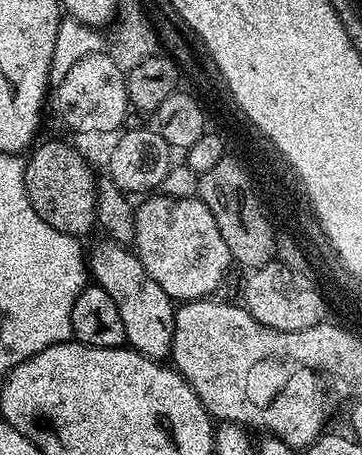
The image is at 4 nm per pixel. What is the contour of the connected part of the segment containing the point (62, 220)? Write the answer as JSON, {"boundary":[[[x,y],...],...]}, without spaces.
{"boundary":[[[41,142],[29,151],[25,159],[24,180],[28,200],[32,200],[36,216],[40,216],[44,224],[52,224],[56,232],[83,236],[82,234],[88,233],[90,229],[94,230],[97,223],[96,173],[94,174],[93,168],[82,159],[81,152],[73,150],[68,143]]]}

